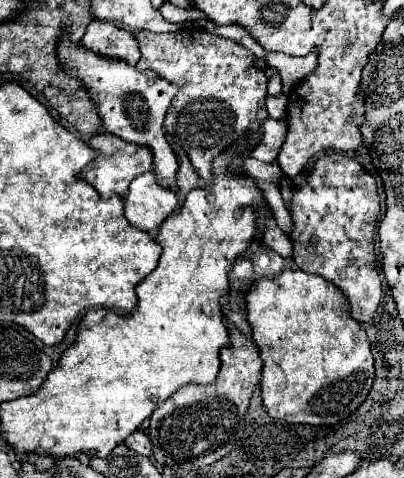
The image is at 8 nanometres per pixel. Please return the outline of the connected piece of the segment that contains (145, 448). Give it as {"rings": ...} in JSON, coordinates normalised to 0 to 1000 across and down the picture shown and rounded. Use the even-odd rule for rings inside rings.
{"rings":[[[339,897],[329,910],[319,910],[304,927],[309,927],[324,944],[334,944],[334,948],[374,956],[374,923],[369,923],[369,914],[364,914],[349,897]]]}

